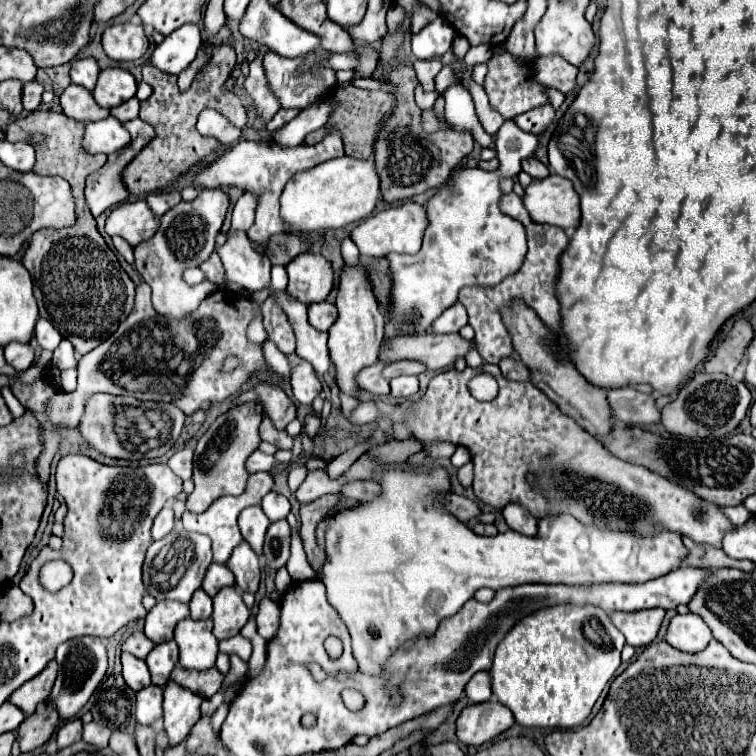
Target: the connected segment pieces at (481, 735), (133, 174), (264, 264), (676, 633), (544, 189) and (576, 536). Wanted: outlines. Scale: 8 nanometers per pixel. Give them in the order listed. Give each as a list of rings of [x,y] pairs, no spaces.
[[[498,700],[472,704],[462,710],[456,720],[456,736],[466,746],[482,746],[506,732],[514,724],[510,708],[504,708]]]
[[[226,44],[210,46],[208,54],[210,54],[210,64],[206,64],[206,68],[196,74],[190,90],[186,90],[186,92],[178,90],[176,76],[160,72],[152,64],[144,66],[142,80],[154,88],[154,94],[148,100],[140,102],[140,118],[154,126],[156,138],[124,170],[124,184],[128,186],[128,190],[132,194],[138,196],[138,194],[150,194],[150,192],[164,190],[172,180],[176,180],[180,174],[184,174],[198,160],[202,160],[218,150],[218,146],[220,146],[218,140],[200,136],[196,132],[196,120],[204,108],[212,106],[214,110],[218,110],[222,116],[226,116],[238,128],[242,128],[246,124],[246,110],[244,110],[240,98],[234,92],[224,90],[224,84],[230,78],[230,72],[236,64],[234,48],[226,46]]]
[[[228,230],[226,232],[226,242],[224,242],[224,246],[220,246],[220,258],[222,258],[222,264],[224,264],[224,284],[222,284],[222,288],[226,286],[226,284],[240,284],[242,288],[246,288],[248,292],[258,292],[258,290],[262,290],[262,288],[270,288],[270,260],[266,258],[266,256],[262,256],[262,254],[258,254],[254,248],[252,248],[252,242],[248,240],[248,236],[246,236],[246,232],[244,230]]]
[[[692,612],[676,614],[668,624],[666,642],[682,652],[688,654],[700,652],[708,646],[710,640],[712,640],[712,632],[698,614]]]
[[[550,174],[542,180],[532,180],[524,190],[522,204],[530,218],[540,224],[552,224],[564,230],[572,230],[580,222],[580,202],[572,188],[572,182]]]
[[[388,468],[378,478],[382,492],[370,500],[352,508],[338,508],[326,526],[326,560],[322,564],[322,582],[326,586],[326,598],[336,608],[340,620],[346,624],[352,636],[354,656],[360,664],[360,672],[372,676],[382,670],[386,658],[400,648],[406,640],[426,636],[436,630],[442,618],[456,614],[464,602],[472,600],[480,588],[508,588],[520,584],[598,584],[598,582],[626,582],[640,584],[652,578],[660,578],[676,570],[686,548],[682,538],[674,532],[662,532],[652,538],[638,538],[628,532],[600,532],[580,524],[568,514],[556,518],[544,518],[538,522],[538,536],[526,538],[518,532],[504,532],[494,538],[474,534],[464,522],[444,510],[440,498],[452,490],[450,474],[442,468]]]

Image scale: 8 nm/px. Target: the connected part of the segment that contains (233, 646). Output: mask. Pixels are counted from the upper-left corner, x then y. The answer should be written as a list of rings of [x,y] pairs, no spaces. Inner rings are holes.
[[[238,634],[238,636],[234,636],[234,638],[228,638],[228,640],[220,640],[218,642],[218,648],[220,648],[220,652],[224,652],[224,654],[238,654],[242,660],[246,660],[248,662],[248,658],[250,658],[250,654],[252,654],[252,644],[250,644],[250,640],[248,638],[244,638],[242,634]]]

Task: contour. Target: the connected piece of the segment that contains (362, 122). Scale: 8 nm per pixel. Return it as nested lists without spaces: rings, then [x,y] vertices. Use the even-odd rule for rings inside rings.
[[[352,84],[348,86],[336,86],[330,94],[330,98],[336,98],[338,100],[338,106],[332,110],[328,122],[320,128],[320,130],[314,130],[306,136],[304,144],[312,146],[314,142],[320,142],[324,138],[324,134],[330,134],[332,130],[338,130],[338,134],[342,136],[344,140],[344,150],[346,150],[346,156],[350,158],[370,158],[372,156],[372,150],[374,150],[374,140],[376,140],[376,134],[378,134],[378,128],[382,126],[382,122],[388,118],[388,114],[392,112],[394,108],[394,96],[388,94],[388,92],[382,92],[382,90],[362,90],[362,88],[356,88]]]

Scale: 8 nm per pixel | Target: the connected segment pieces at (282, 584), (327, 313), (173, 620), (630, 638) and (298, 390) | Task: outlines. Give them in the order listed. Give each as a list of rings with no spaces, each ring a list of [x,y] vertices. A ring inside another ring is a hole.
[[[286,567],[280,568],[276,572],[276,578],[275,578],[275,584],[278,592],[284,593],[288,589],[288,586],[290,586],[291,583],[292,583],[292,578],[288,574]]]
[[[316,302],[308,306],[308,322],[316,330],[328,330],[336,320],[336,306],[330,302]]]
[[[158,602],[146,616],[146,626],[144,626],[144,634],[154,642],[166,642],[172,640],[174,636],[174,628],[180,620],[188,618],[188,604],[180,604],[180,602]]]
[[[650,608],[650,610],[640,610],[640,612],[612,612],[610,620],[612,624],[624,634],[626,644],[640,648],[648,646],[662,624],[664,610],[662,608]]]
[[[290,354],[286,356],[290,366],[292,366],[292,376],[290,376],[290,382],[292,382],[292,390],[294,390],[294,398],[300,402],[300,404],[306,404],[310,406],[312,400],[320,394],[322,390],[322,384],[314,372],[314,368],[300,360],[296,354]]]

